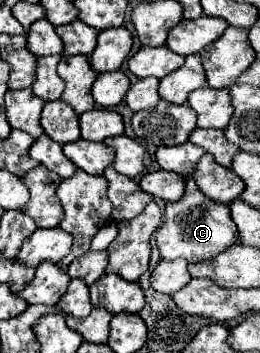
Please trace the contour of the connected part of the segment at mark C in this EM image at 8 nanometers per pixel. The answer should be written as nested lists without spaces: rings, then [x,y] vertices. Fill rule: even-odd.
[[[189,176],[185,194],[177,202],[165,204],[165,222],[155,232],[155,242],[163,260],[185,258],[187,262],[203,262],[211,260],[229,246],[239,240],[237,226],[231,218],[231,212],[221,202],[211,202],[207,196],[201,194],[195,180]]]

